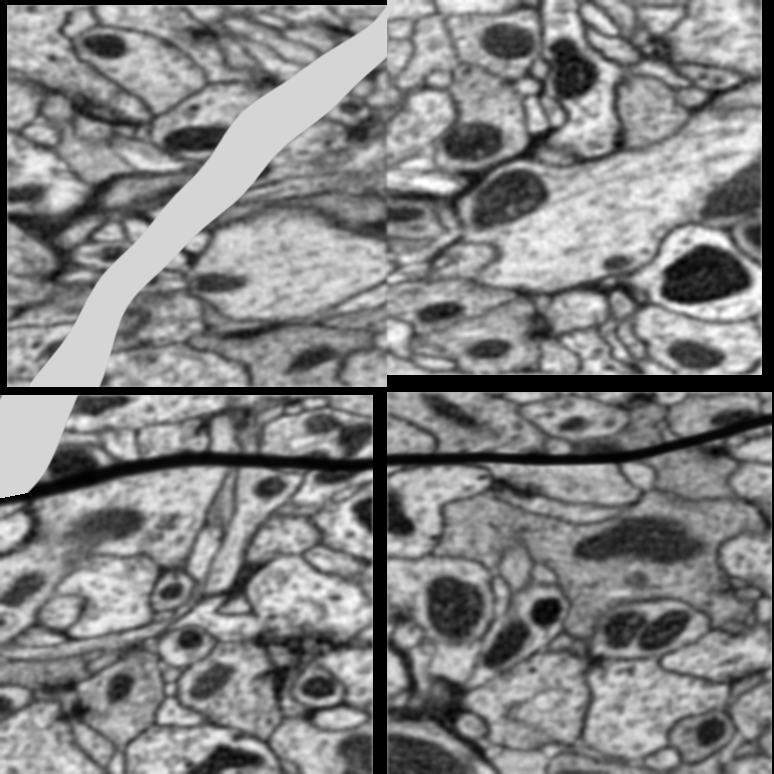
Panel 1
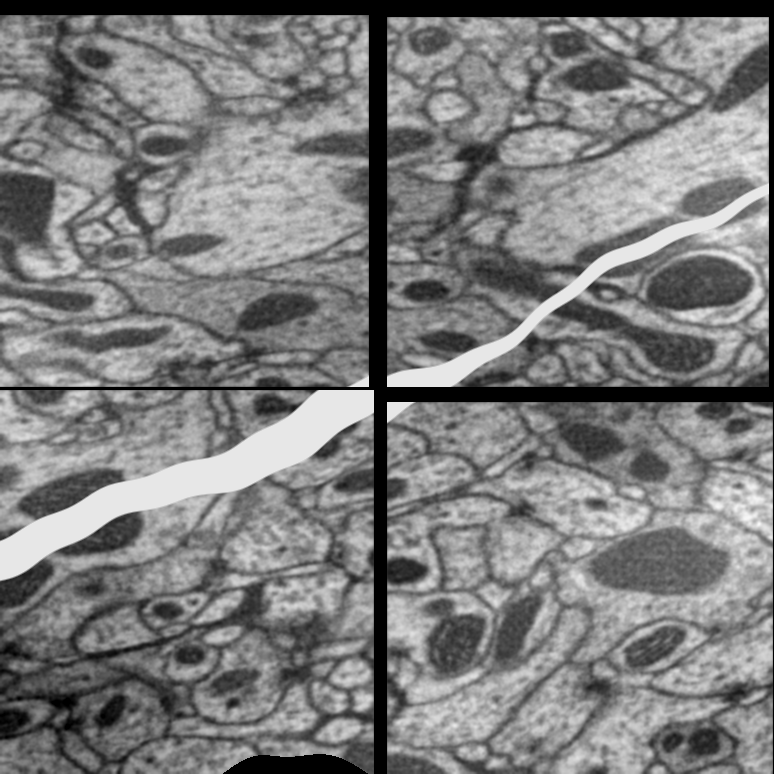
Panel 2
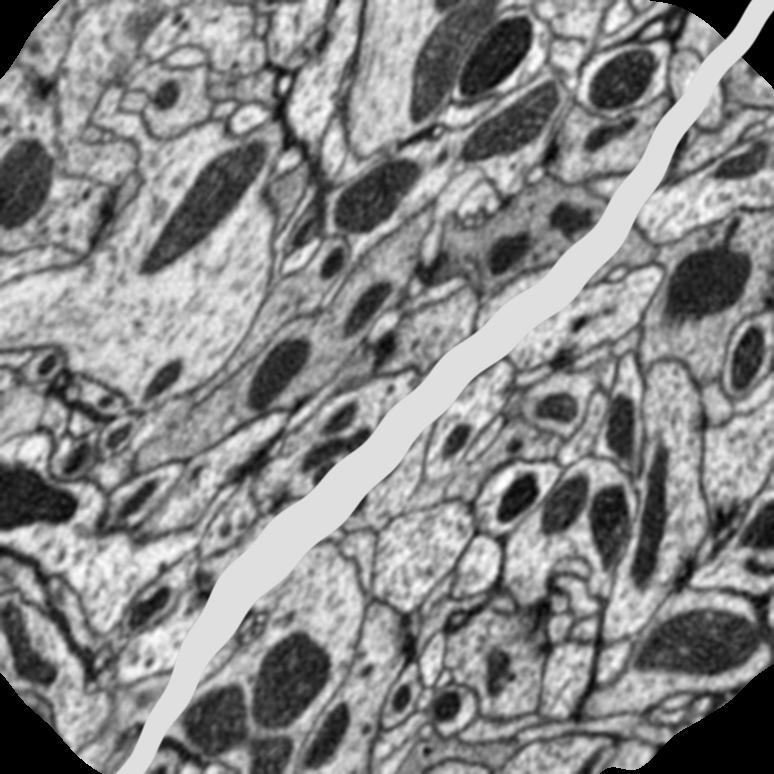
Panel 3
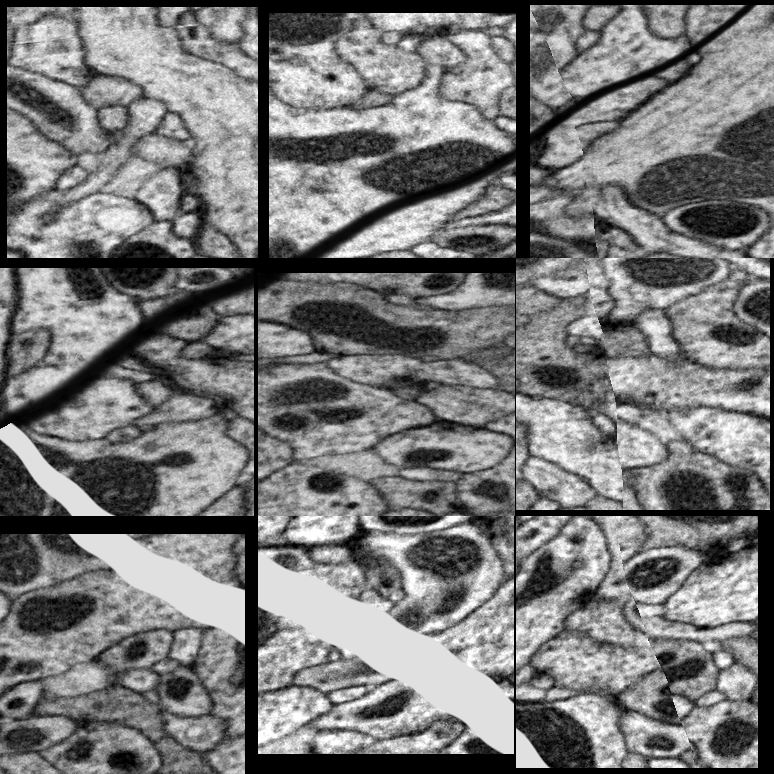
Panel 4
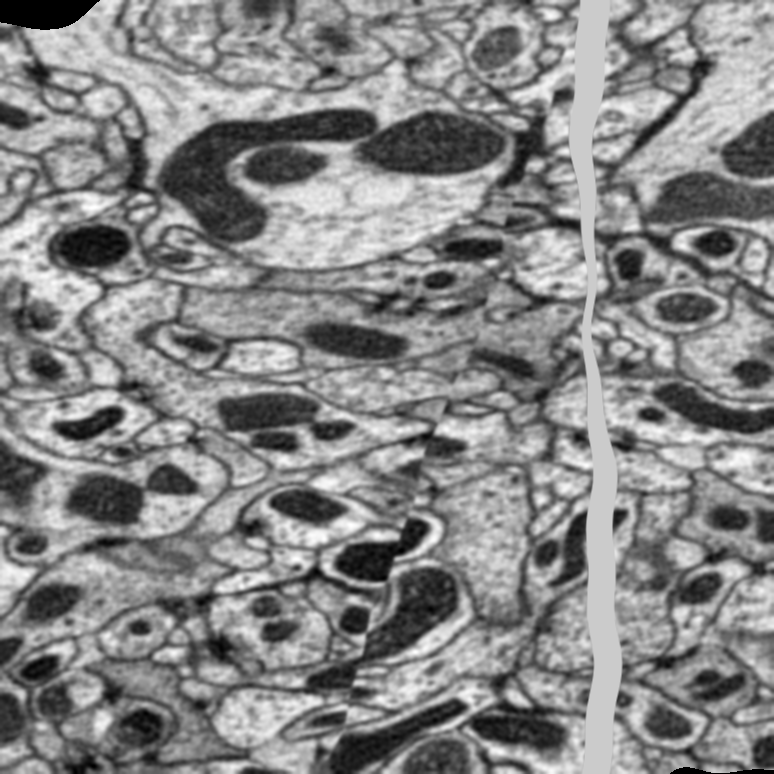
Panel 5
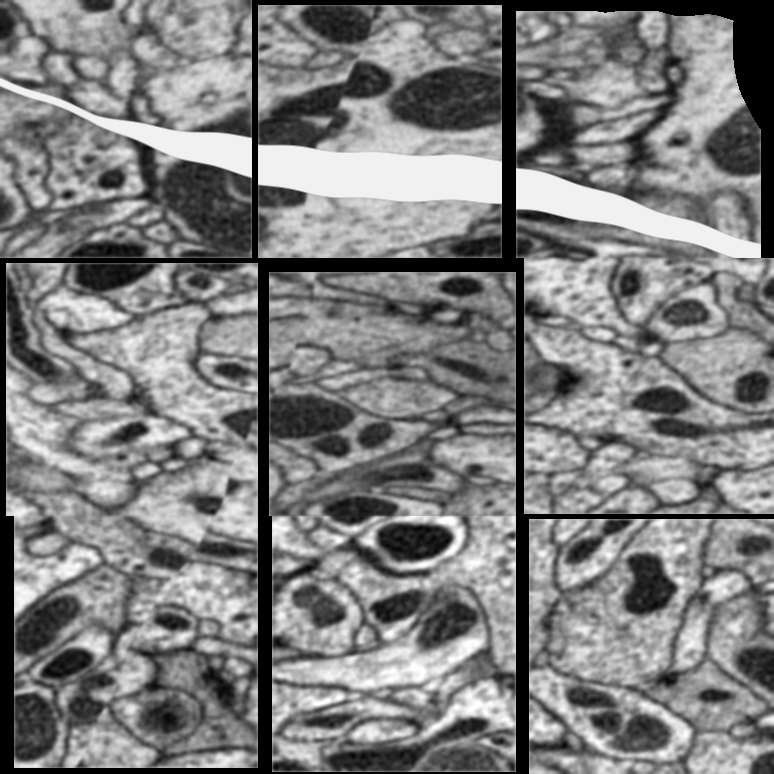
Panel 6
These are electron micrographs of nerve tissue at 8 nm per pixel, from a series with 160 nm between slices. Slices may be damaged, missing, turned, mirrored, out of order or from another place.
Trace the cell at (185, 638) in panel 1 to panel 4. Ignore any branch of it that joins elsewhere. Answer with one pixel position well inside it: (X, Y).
(182, 693)

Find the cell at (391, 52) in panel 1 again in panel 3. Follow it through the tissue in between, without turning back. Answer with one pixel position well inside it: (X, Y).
(169, 330)

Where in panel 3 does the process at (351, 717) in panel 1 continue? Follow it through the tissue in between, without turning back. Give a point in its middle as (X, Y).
(611, 664)

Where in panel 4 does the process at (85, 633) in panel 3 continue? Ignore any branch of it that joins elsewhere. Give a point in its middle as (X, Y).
(25, 351)

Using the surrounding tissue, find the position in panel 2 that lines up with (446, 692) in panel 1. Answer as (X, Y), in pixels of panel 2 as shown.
(437, 710)

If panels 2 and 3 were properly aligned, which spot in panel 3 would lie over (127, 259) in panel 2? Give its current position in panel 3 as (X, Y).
(115, 452)

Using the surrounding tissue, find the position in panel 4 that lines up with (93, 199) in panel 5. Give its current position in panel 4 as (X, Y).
(141, 208)

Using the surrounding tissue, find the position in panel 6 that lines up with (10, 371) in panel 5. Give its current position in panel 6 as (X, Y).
(27, 392)

